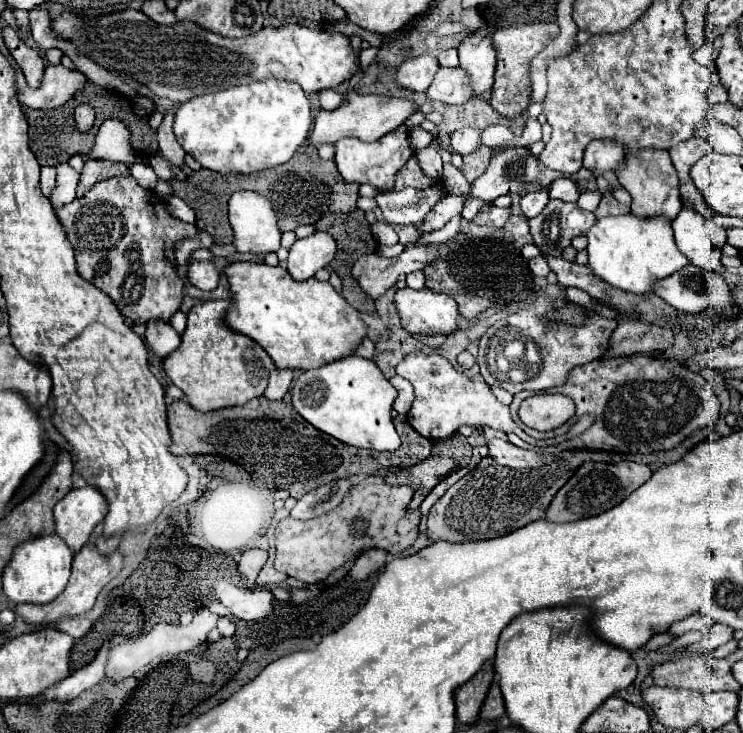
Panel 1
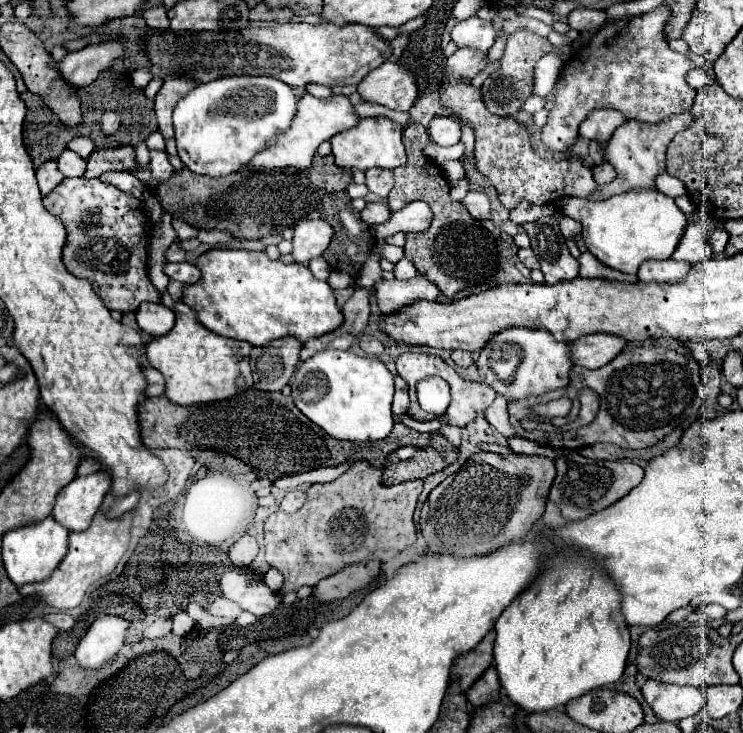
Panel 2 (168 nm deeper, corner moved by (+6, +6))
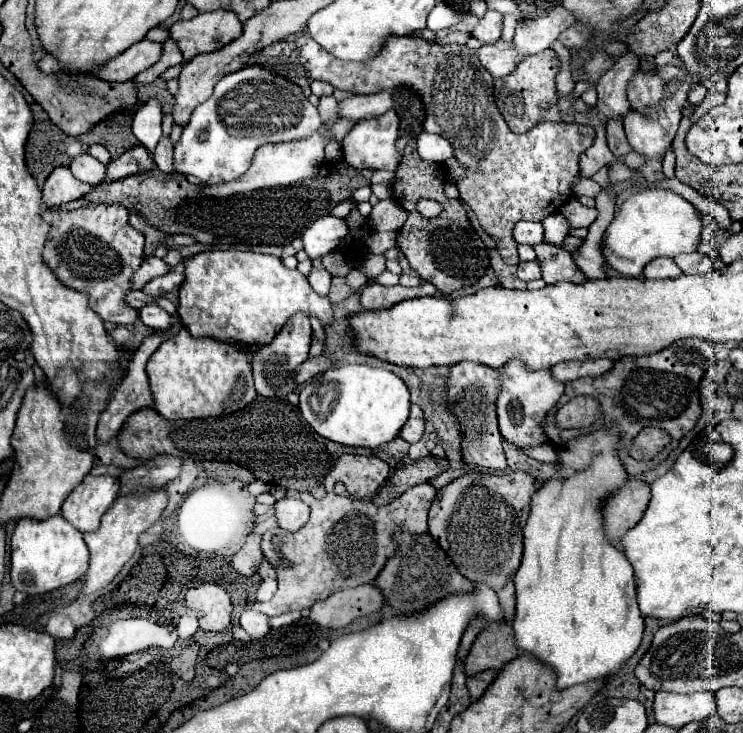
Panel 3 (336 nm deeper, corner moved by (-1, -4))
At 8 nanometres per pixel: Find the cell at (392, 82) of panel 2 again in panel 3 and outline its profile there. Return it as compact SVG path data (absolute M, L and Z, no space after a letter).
M380 91L372 95L352 95L350 99L340 101L340 117L348 117L354 121L380 117L388 109L394 109L394 99L390 91Z

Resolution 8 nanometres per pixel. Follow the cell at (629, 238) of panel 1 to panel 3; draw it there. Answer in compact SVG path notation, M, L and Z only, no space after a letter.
M642 189L620 205L618 215L602 237L602 257L624 277L640 277L644 267L656 257L676 257L692 253L702 237L702 215L686 199L670 189Z

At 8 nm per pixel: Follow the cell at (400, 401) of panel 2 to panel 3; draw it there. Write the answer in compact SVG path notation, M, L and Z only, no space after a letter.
M410 405L410 417L402 427L400 437L408 443L416 443L420 441L422 433L424 433L424 411L418 405Z

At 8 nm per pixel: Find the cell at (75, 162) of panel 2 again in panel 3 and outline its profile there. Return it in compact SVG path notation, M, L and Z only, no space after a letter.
M80 155L80 157L74 157L74 161L70 163L70 171L76 179L88 185L98 185L104 179L106 165L102 165L98 159L90 155Z

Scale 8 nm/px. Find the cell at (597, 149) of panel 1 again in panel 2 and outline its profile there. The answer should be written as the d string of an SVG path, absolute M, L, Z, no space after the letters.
M593 109L579 127L579 135L591 141L607 141L613 131L625 121L625 115L615 109Z

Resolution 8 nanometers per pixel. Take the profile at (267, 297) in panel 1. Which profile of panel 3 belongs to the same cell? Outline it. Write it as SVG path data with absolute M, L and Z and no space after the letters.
M206 251L186 259L186 283L180 287L178 315L192 337L210 337L244 347L268 345L296 313L314 315L324 327L334 321L332 303L318 295L308 277L290 271L274 255L248 251Z

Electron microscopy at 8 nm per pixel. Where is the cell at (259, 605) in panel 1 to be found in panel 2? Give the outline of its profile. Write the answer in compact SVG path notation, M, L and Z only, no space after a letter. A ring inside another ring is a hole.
M355 463L331 483L313 483L305 491L307 503L297 513L287 515L275 511L265 521L267 563L281 571L283 587L277 593L272 592L267 585L250 584L240 571L229 571L221 577L223 597L239 603L249 613L263 617L278 607L285 593L297 591L305 585L315 587L323 577L335 575L345 565L361 561L391 561L417 539L413 513L421 489L421 479L385 487L381 485L379 469L373 469L367 463ZM319 567L329 571L319 571Z

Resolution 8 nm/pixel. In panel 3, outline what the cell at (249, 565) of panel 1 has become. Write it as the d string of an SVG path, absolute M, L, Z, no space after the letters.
M250 533L246 539L246 545L234 555L232 559L232 567L240 573L240 575L254 575L262 563L264 555L260 549L260 535Z

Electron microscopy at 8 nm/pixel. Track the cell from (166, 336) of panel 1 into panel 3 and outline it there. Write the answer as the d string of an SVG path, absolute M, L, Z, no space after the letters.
M156 303L146 305L146 307L140 309L140 321L142 321L146 327L154 329L154 331L168 331L168 329L172 327L170 315L168 315L162 307L158 307Z

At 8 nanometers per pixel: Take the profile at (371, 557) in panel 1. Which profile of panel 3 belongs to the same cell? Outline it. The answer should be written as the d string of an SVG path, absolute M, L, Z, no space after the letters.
M360 585L338 591L328 599L314 603L310 609L310 619L320 627L340 629L346 627L352 619L374 613L382 607L384 595L376 585Z

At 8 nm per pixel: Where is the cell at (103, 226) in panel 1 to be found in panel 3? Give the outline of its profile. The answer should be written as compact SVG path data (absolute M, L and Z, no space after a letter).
M86 203L78 209L66 211L44 211L44 221L48 221L52 225L50 231L50 239L44 247L44 259L50 265L50 269L58 275L58 279L66 285L72 287L76 291L84 291L90 295L90 307L104 319L104 321L112 321L118 325L130 325L138 319L138 311L132 309L126 303L126 295L132 289L132 275L138 271L138 267L144 261L144 235L138 233L128 217L130 211L126 207L120 207L120 203Z

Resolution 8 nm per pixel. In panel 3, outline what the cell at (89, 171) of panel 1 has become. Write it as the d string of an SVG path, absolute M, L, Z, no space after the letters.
M140 145L140 147L128 149L128 151L122 153L118 159L114 159L114 161L110 161L110 163L106 165L104 183L112 183L112 181L118 181L118 179L136 175L136 173L140 173L140 171L148 171L148 169L152 169L152 167L154 167L152 157L150 157L148 151Z

